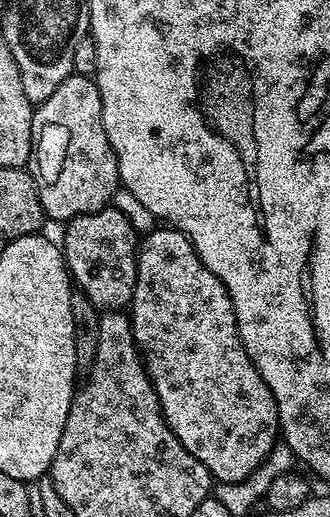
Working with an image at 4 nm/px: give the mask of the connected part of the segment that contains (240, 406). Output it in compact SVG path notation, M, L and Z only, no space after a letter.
M160 226L142 236L135 260L135 292L129 304L131 332L151 378L169 429L209 469L212 480L239 482L249 477L277 442L279 410L269 385L257 373L235 324L233 301L225 285L197 257L189 240L174 227Z

